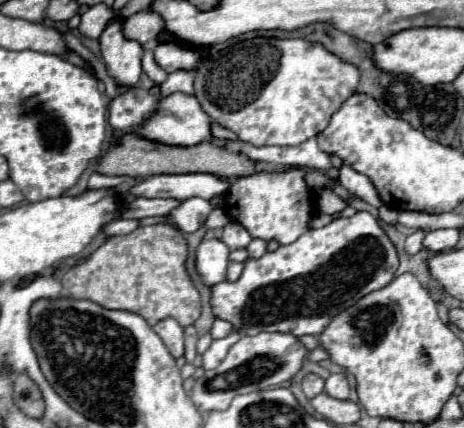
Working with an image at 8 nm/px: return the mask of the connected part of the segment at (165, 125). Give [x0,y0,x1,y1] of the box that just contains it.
[137,92,211,146]

